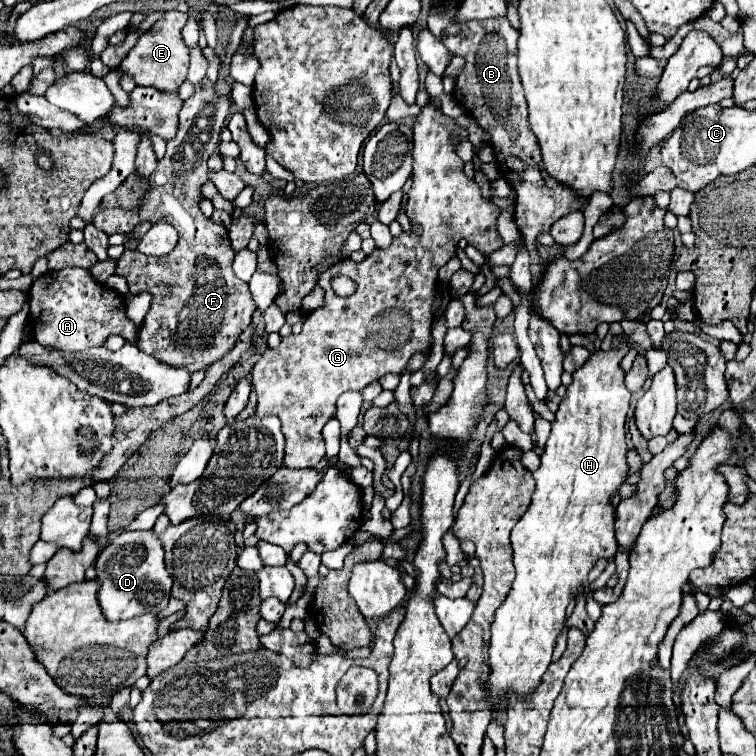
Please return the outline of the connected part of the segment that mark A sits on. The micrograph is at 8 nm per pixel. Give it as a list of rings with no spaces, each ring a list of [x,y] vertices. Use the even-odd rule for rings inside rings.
[[[63,268],[59,272],[47,272],[37,278],[29,290],[31,312],[29,328],[33,338],[43,346],[53,346],[65,352],[81,352],[91,346],[103,346],[111,334],[119,334],[129,344],[139,340],[139,324],[127,318],[125,298],[115,290],[101,286],[89,276],[85,268]]]

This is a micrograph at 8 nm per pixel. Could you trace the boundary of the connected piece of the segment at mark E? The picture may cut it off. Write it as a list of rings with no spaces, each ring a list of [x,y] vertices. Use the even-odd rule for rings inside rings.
[[[165,12],[163,18],[159,18],[131,48],[127,58],[121,62],[121,70],[129,74],[139,86],[155,84],[157,88],[161,88],[161,92],[177,92],[189,68],[189,50],[181,38],[181,30],[187,18],[189,14],[185,12]]]

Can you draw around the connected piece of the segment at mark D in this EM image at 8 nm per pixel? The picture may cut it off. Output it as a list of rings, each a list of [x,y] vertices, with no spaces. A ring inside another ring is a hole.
[[[129,530],[103,548],[95,562],[101,580],[99,604],[107,620],[127,620],[147,612],[161,612],[171,596],[173,578],[165,568],[165,550],[153,530]]]

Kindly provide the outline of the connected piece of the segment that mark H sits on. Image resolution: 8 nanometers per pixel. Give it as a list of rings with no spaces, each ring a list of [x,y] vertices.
[[[625,342],[611,352],[595,352],[587,360],[583,368],[573,374],[573,384],[567,388],[567,396],[557,410],[557,420],[553,422],[551,436],[545,444],[545,452],[541,456],[541,466],[533,472],[537,482],[537,490],[533,494],[533,502],[523,518],[511,532],[513,542],[513,562],[517,570],[517,578],[507,600],[495,614],[491,626],[491,642],[489,642],[489,666],[491,676],[487,688],[491,692],[491,706],[499,708],[499,694],[515,692],[519,698],[531,694],[547,666],[551,664],[551,654],[555,648],[555,638],[565,628],[567,622],[567,606],[571,596],[581,590],[583,578],[589,574],[593,564],[599,558],[615,556],[617,538],[613,530],[613,506],[611,496],[617,494],[621,484],[627,480],[629,464],[627,464],[627,444],[625,444],[625,418],[629,410],[631,392],[625,386],[625,372],[619,368],[621,358],[629,352],[629,344]]]

